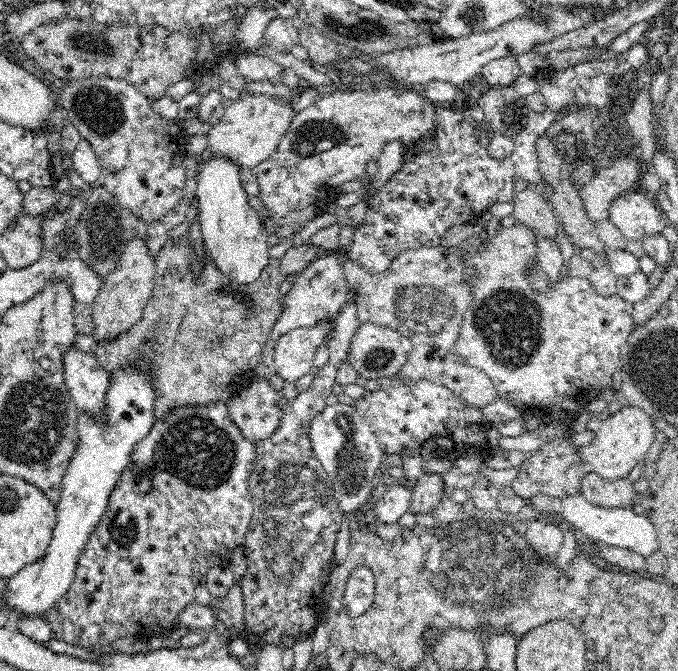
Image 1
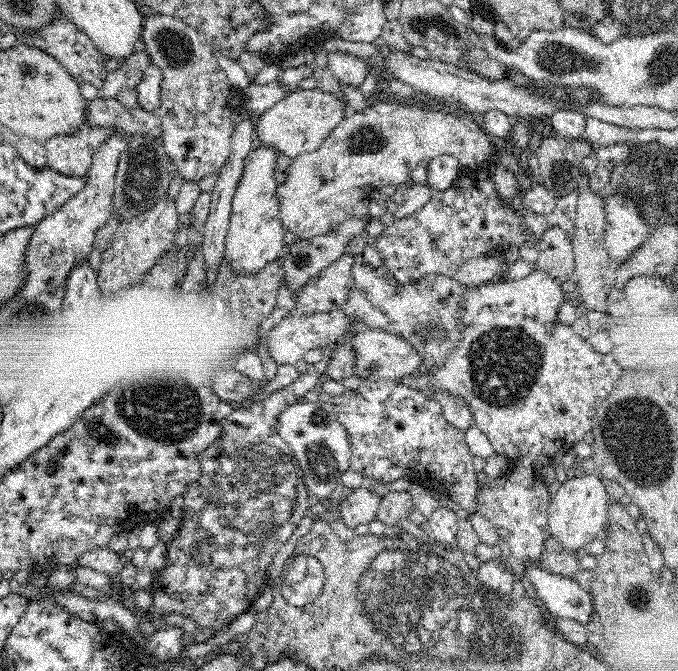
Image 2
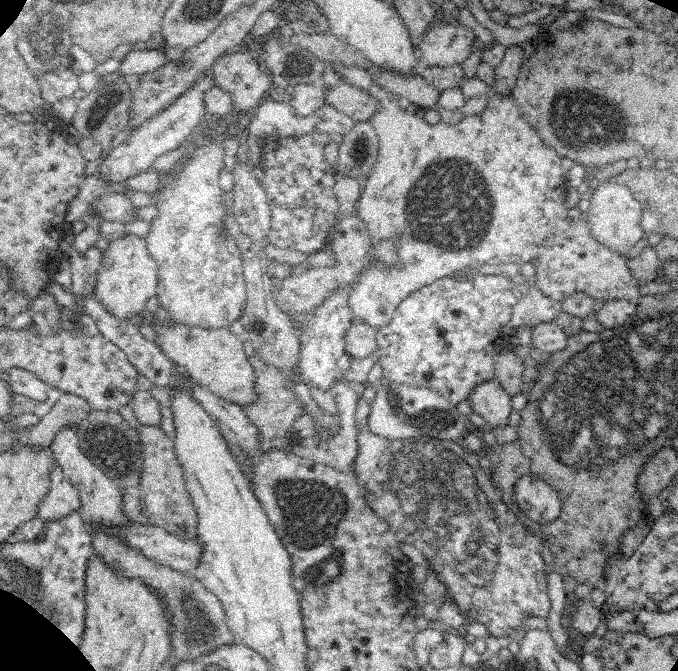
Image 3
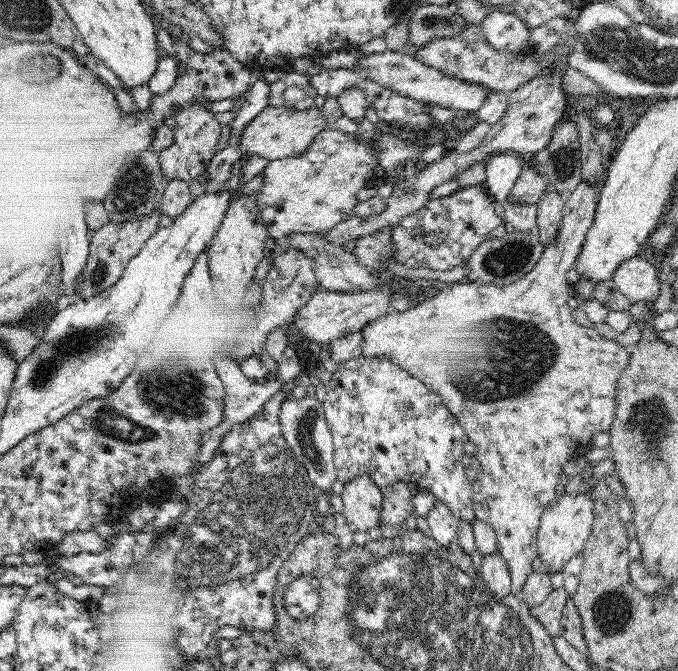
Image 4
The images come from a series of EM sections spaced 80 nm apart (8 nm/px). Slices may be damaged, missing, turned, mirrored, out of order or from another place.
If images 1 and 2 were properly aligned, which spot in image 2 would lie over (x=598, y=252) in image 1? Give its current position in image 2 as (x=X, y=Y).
(x=606, y=321)

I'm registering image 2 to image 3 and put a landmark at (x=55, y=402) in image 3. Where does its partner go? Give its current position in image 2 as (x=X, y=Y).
(x=150, y=111)

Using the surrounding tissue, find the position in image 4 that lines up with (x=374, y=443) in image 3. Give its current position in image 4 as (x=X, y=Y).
(x=274, y=422)

